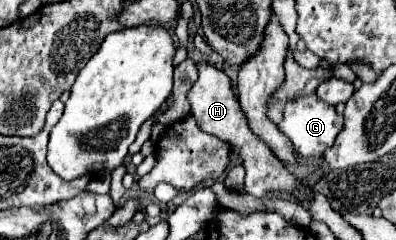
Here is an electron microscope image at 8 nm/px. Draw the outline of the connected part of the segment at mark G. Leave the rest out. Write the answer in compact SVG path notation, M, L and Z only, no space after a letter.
M306 94L286 102L282 114L284 118L278 124L278 130L292 142L294 150L306 158L322 158L322 154L334 144L338 132L342 130L342 116L332 104L326 104L316 94Z

